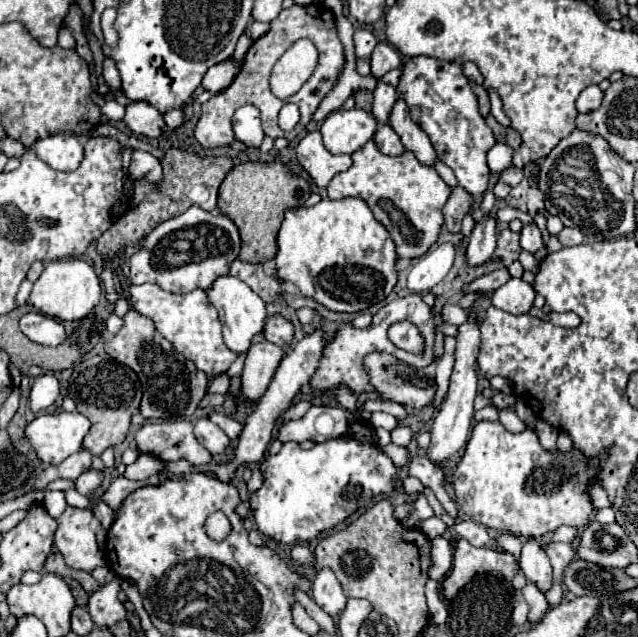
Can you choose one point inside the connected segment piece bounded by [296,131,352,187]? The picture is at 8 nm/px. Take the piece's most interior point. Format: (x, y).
(321, 165)

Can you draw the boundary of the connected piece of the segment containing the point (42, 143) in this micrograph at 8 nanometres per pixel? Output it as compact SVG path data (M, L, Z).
M50 135L34 143L36 155L58 171L76 171L84 159L82 141L74 135Z

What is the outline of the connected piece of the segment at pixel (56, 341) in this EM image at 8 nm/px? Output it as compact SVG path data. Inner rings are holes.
M26 313L20 319L20 329L28 339L40 345L56 347L66 339L64 325L58 319L42 315L42 313Z

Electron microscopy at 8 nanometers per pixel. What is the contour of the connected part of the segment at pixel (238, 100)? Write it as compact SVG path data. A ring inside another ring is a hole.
M292 5L290 9L284 9L274 21L270 31L260 37L258 41L252 43L252 47L246 53L246 59L240 67L240 73L236 75L234 83L224 89L222 93L218 93L216 97L212 97L210 101L202 103L202 115L200 121L194 129L194 137L198 139L198 143L206 149L214 149L214 147L226 147L228 143L232 143L232 115L238 107L242 107L244 103L252 103L260 113L262 113L262 121L264 121L264 133L270 135L272 139L276 137L286 137L288 141L292 141L298 133L302 133L306 129L306 125L310 123L312 115L316 113L318 105L322 103L322 99L332 91L332 87L338 83L338 77L342 73L344 67L344 49L342 43L338 39L336 33L336 23L334 23L334 13L326 7L326 5ZM298 39L310 39L320 57L318 57L318 67L314 69L314 73L310 75L310 79L302 85L302 89L298 91L298 95L292 95L288 99L278 99L276 95L272 95L270 87L268 87L268 77L272 73L272 67L276 65L276 61L292 47L292 43L296 43ZM286 103L296 103L300 107L300 121L292 131L282 131L278 127L278 113Z

